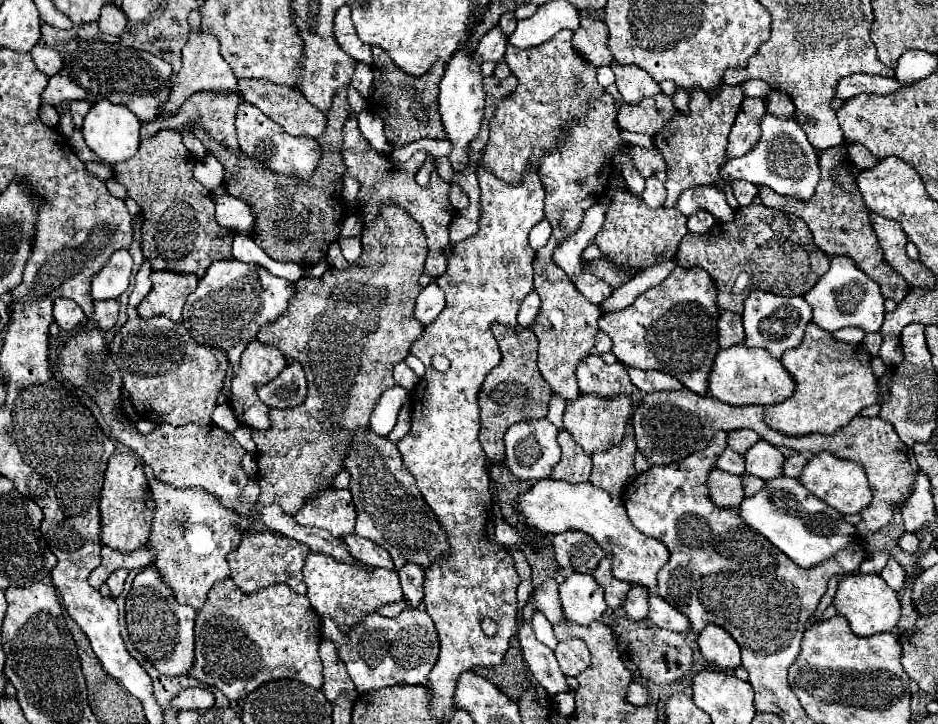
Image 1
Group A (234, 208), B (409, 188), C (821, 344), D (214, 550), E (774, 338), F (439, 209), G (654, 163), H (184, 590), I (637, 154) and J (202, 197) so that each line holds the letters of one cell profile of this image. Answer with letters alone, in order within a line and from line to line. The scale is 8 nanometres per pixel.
A
B F
C
D H
E
G I
J

